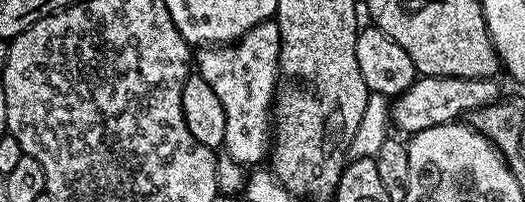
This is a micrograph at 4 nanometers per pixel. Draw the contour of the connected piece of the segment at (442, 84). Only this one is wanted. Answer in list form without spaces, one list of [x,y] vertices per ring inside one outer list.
[[[420,76],[414,83],[399,93],[395,97],[396,100],[390,104],[390,120],[393,125],[396,124],[402,131],[407,134],[415,134],[422,130],[430,130],[430,126],[442,126],[443,124],[451,124],[459,121],[461,118],[467,117],[469,112],[478,110],[482,106],[490,106],[497,103],[501,99],[502,93],[496,85],[497,81],[492,78],[454,78],[453,76]]]

